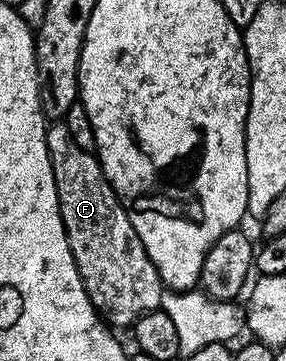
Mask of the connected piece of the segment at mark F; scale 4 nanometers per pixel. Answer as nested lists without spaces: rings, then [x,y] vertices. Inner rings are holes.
[[[64,122],[50,123],[45,129],[45,141],[51,158],[51,170],[55,174],[57,183],[57,197],[63,226],[69,239],[71,254],[75,258],[75,266],[89,295],[89,301],[93,303],[93,309],[106,324],[114,329],[128,329],[143,314],[160,309],[163,285],[159,274],[143,242],[139,242],[139,234],[135,234],[135,226],[131,226],[131,218],[125,213],[121,199],[110,186],[96,155],[83,150],[83,146],[75,143],[75,138],[71,138],[71,130],[67,130]]]

